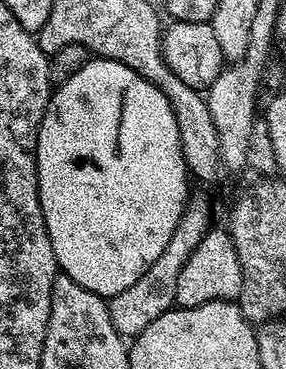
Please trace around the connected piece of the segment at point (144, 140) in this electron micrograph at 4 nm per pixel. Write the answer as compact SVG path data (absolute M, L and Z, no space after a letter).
M91 57L84 66L70 77L70 81L61 83L50 95L50 103L42 117L38 129L38 195L40 208L44 212L44 224L48 228L48 240L52 240L52 252L58 261L59 271L67 274L72 280L80 284L80 288L88 288L101 298L107 300L115 298L118 291L132 288L156 260L160 260L160 252L172 240L172 232L176 232L176 224L180 224L180 216L186 210L186 204L191 197L191 179L186 169L186 157L182 151L182 141L174 109L165 92L156 88L144 76L139 74L135 78L102 78L102 58Z

